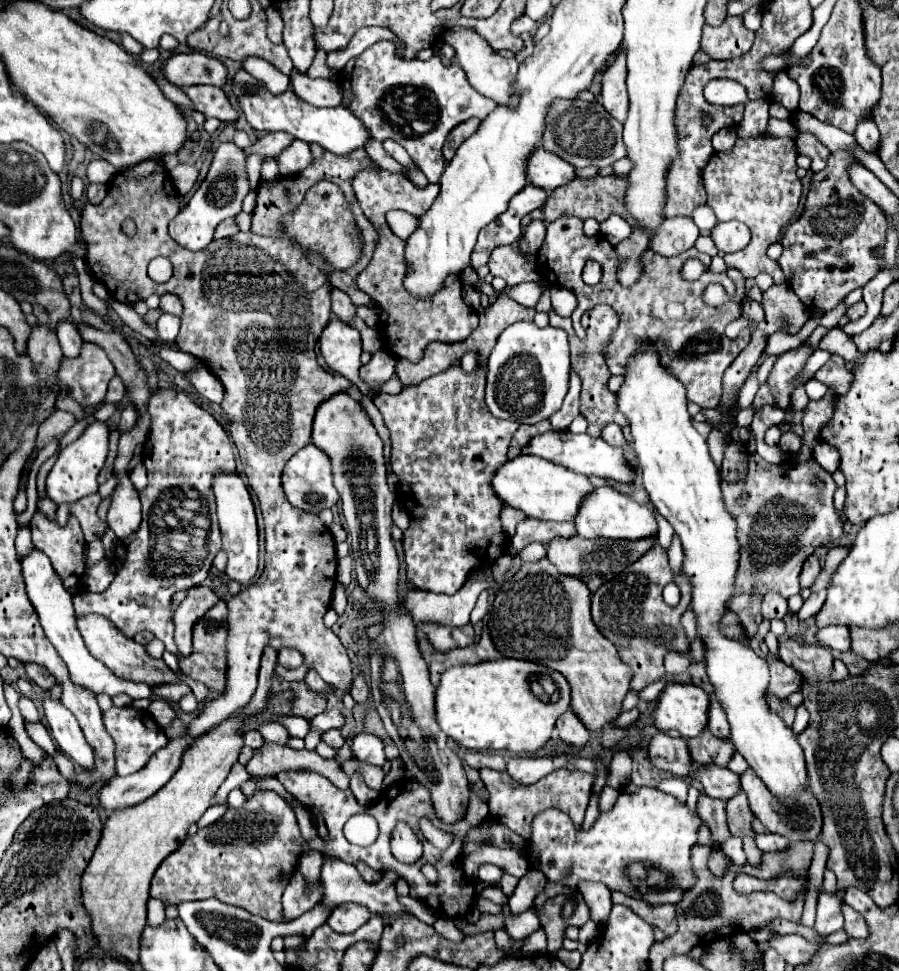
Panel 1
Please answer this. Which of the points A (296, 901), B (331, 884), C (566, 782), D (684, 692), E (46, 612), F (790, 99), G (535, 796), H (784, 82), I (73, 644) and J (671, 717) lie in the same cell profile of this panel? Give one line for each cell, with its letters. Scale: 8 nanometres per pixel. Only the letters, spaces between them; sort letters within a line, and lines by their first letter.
A
B
C G
D J
E I
F H

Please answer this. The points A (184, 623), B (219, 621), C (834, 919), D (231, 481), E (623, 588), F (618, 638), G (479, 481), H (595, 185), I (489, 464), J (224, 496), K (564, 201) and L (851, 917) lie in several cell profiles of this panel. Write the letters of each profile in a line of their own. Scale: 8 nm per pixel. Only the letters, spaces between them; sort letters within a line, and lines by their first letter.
A
B
C
D J
E F
G I
H K
L

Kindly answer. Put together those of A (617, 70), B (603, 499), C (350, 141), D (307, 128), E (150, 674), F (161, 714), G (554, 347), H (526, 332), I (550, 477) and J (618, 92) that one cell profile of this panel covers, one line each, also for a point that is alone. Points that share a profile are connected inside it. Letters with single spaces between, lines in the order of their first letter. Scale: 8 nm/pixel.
A J
B
C D
E
F
G H
I

